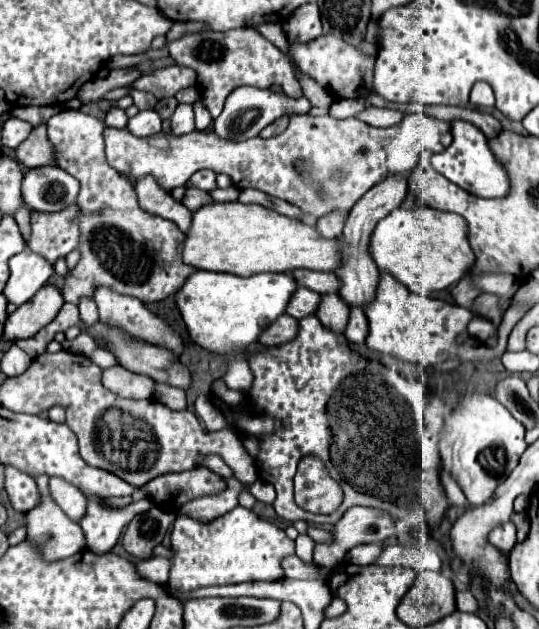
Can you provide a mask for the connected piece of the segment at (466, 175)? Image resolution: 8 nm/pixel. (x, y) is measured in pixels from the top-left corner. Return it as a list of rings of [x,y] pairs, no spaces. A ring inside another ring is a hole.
[[[462,119],[450,121],[450,133],[454,137],[454,143],[448,149],[444,149],[442,153],[434,153],[430,157],[432,169],[438,171],[440,175],[444,175],[446,179],[450,179],[452,183],[456,183],[458,187],[466,189],[472,195],[504,197],[510,189],[508,173],[506,173],[506,169],[502,169],[502,165],[490,153],[488,143],[486,143],[488,139],[484,137],[484,133],[476,125],[472,125],[470,121],[462,121]]]

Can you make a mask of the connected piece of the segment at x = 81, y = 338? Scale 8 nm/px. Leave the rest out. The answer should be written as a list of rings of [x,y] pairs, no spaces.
[[[80,333],[76,339],[72,339],[72,341],[64,341],[62,343],[62,347],[66,349],[66,351],[76,351],[76,353],[82,353],[82,355],[90,355],[94,349],[96,349],[96,343],[94,343],[94,339],[88,335],[88,333]]]

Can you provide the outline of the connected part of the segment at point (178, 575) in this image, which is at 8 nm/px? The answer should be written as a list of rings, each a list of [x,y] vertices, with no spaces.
[[[234,507],[212,523],[200,523],[178,515],[172,529],[174,559],[168,585],[178,591],[194,591],[208,585],[236,585],[244,581],[276,581],[282,579],[280,561],[294,553],[294,541],[270,521],[260,519],[244,507]]]

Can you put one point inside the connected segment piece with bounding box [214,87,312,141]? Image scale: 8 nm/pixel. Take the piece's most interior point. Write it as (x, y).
(247, 111)

